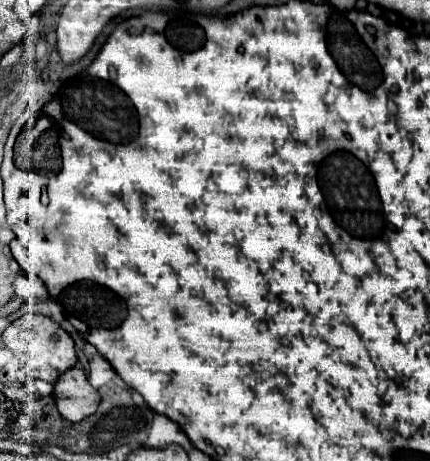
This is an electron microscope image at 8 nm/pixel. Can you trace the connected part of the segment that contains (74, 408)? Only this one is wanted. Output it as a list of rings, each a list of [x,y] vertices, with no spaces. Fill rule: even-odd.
[[[71,367],[55,381],[55,403],[63,419],[79,423],[97,411],[99,393],[89,385],[83,369]]]

